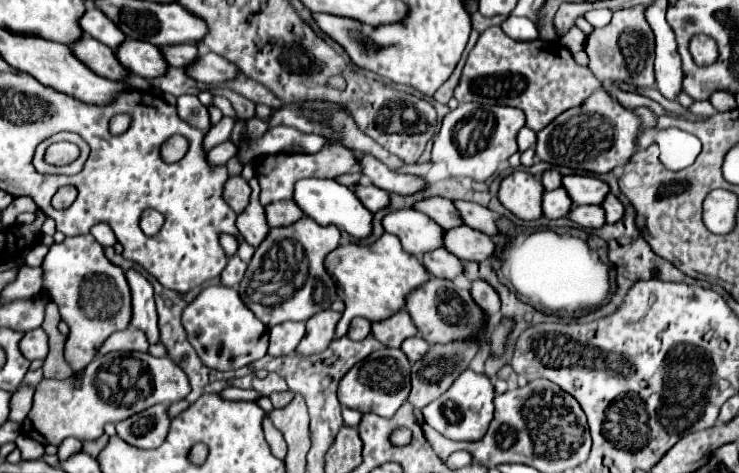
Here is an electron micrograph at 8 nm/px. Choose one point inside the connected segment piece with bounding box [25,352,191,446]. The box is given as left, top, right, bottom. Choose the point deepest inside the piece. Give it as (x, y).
(114, 387)

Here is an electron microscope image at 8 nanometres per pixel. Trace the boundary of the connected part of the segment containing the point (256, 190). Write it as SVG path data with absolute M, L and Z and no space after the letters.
M253 177L248 183L251 187L251 200L249 200L245 212L241 212L237 216L237 228L239 228L239 234L245 238L245 242L249 242L251 246L257 248L261 244L261 240L267 236L269 226L265 220L265 210L259 201L261 188L258 180Z

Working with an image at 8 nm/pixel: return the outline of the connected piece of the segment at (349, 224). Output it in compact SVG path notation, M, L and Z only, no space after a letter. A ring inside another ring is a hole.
M319 178L299 180L295 184L293 200L295 200L295 204L299 204L299 208L303 208L305 216L313 218L321 226L335 224L337 228L347 230L355 238L365 238L365 236L371 234L371 218L373 218L373 214L357 200L357 196L347 186L341 186L335 180L319 180Z

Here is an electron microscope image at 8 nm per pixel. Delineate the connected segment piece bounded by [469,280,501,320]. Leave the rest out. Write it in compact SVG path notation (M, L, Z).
M475 280L471 286L471 298L475 300L475 304L479 304L479 308L483 308L483 312L487 312L487 320L499 314L499 296L497 292L483 280Z

